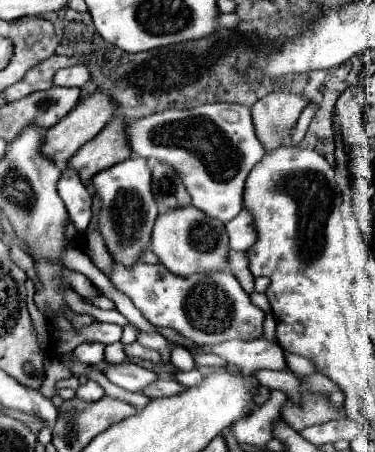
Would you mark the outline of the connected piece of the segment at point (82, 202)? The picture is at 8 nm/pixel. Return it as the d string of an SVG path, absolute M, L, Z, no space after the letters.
M63 168L63 174L57 182L59 196L79 232L83 232L91 220L91 194L81 182L79 174L73 168Z

